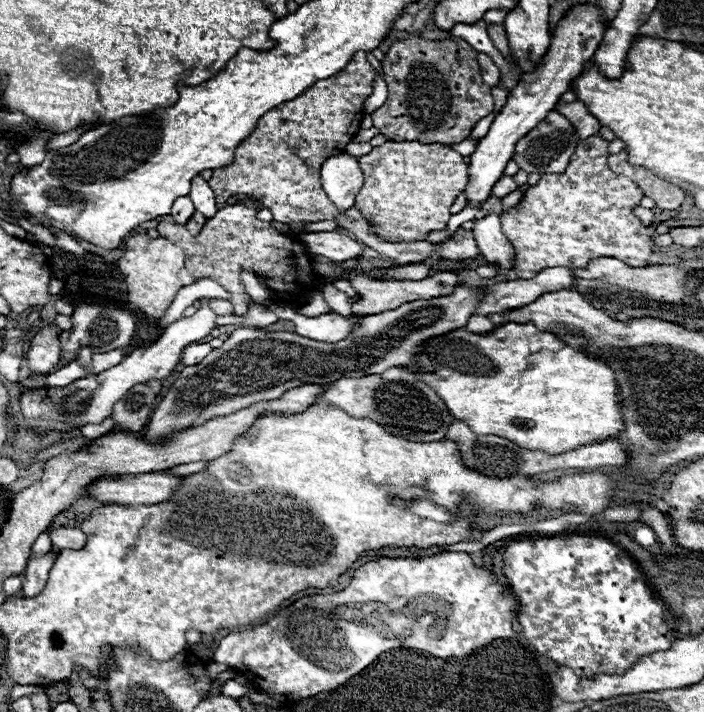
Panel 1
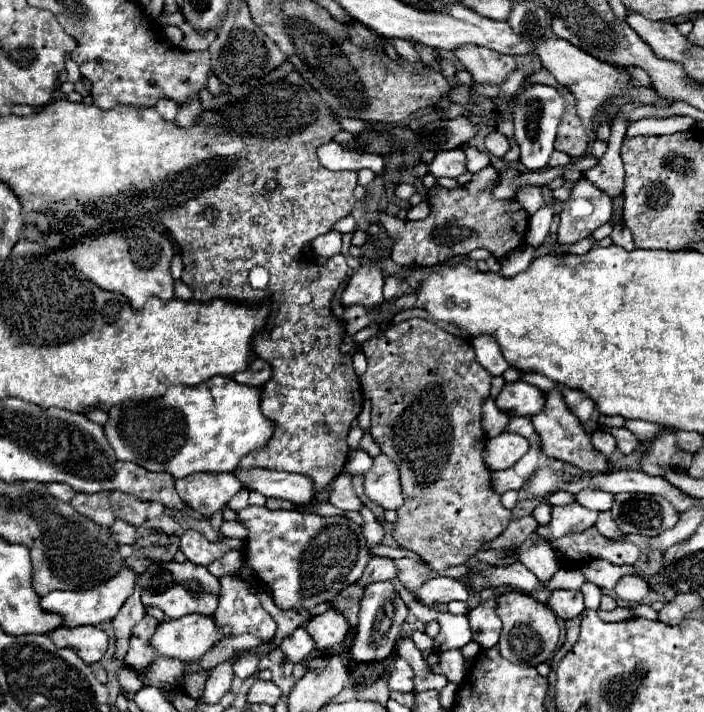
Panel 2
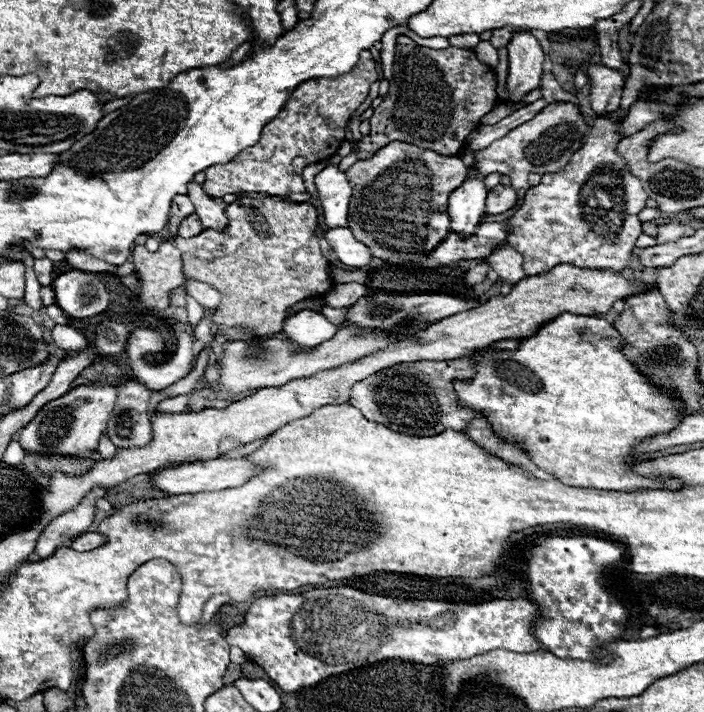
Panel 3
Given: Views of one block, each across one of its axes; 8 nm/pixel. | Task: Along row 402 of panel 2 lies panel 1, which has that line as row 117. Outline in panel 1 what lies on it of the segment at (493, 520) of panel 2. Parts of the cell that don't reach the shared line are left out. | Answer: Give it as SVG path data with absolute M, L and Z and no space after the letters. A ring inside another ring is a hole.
M402 38L394 42L386 58L382 60L384 80L388 84L388 100L384 106L380 106L376 112L370 114L374 126L380 130L380 134L384 134L388 140L394 142L416 140L424 144L450 146L468 138L476 122L494 110L490 86L484 84L480 76L480 66L476 62L476 56L478 52L470 44L456 38L442 42L430 42L422 38Z

